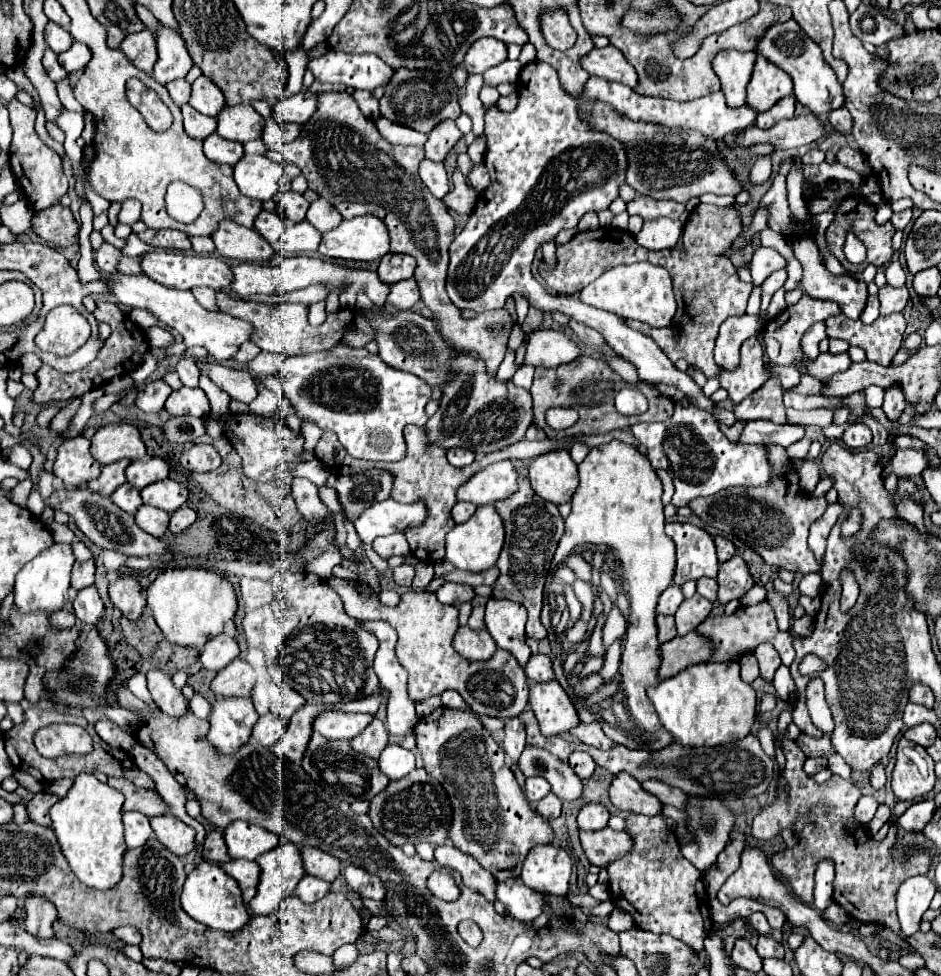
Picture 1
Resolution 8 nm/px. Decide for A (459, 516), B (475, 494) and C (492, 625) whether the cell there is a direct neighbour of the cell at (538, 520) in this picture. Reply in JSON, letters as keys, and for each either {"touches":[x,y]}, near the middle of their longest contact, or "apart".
{"A":"apart","B":{"touches":[509,495]},"C":{"touches":[518,603]}}

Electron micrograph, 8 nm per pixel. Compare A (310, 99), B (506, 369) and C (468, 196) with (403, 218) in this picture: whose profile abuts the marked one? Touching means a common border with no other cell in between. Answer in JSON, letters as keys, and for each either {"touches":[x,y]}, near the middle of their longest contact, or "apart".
{"A":{"touches":[314,112]},"B":{"touches":[501,361]},"C":{"touches":[444,204]}}

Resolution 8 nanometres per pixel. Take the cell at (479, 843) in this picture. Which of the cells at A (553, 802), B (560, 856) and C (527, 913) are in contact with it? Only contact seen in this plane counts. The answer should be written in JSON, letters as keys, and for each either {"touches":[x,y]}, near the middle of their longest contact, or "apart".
{"A":{"touches":[540,814]},"B":{"touches":[534,847]},"C":{"touches":[507,879]}}

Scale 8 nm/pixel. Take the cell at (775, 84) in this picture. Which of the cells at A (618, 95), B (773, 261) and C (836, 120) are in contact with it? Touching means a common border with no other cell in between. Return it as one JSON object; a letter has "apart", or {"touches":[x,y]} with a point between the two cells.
{"A":{"touches":[750,108]},"B":"apart","C":"apart"}

